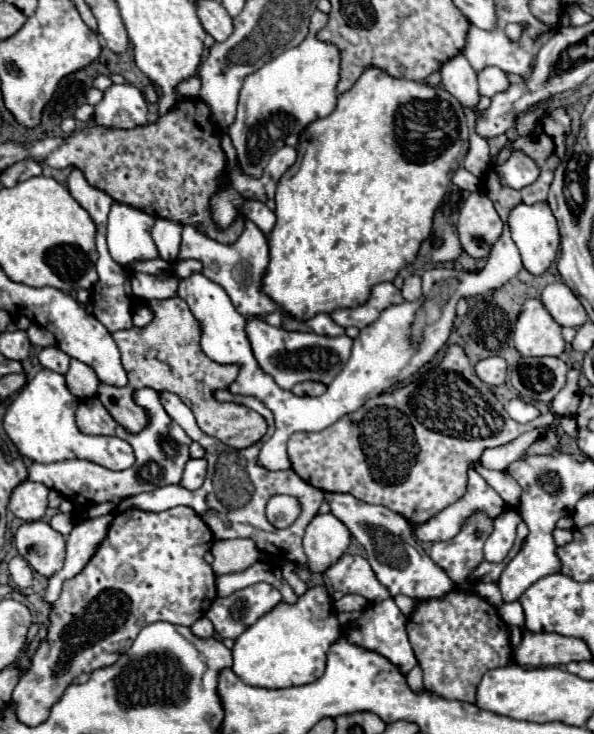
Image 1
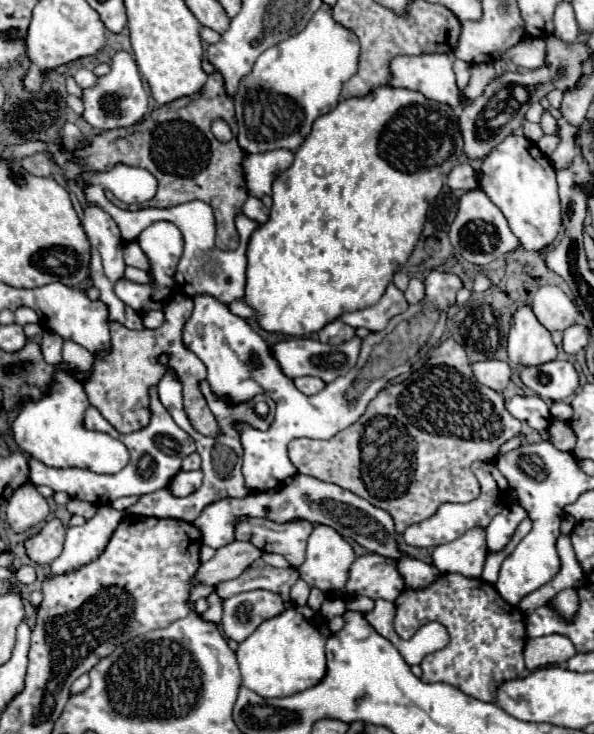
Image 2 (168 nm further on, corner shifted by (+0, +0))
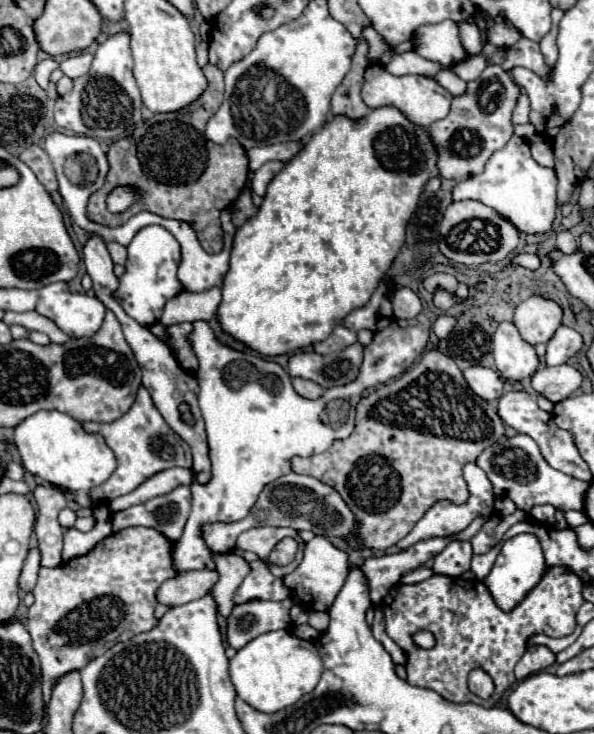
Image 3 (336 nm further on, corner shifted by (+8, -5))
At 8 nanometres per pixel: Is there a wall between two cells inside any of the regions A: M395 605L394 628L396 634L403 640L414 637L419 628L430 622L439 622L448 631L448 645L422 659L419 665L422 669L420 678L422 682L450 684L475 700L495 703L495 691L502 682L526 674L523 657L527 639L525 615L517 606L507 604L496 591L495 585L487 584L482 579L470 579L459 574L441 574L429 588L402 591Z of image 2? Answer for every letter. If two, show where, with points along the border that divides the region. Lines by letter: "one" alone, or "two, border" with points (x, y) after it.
A: one

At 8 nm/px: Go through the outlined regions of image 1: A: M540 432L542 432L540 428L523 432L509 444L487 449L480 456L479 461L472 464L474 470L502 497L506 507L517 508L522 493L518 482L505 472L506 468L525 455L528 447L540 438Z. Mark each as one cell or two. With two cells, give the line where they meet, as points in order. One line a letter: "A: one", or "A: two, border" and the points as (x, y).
A: two, border (479, 461), (486, 468), (504, 471)

